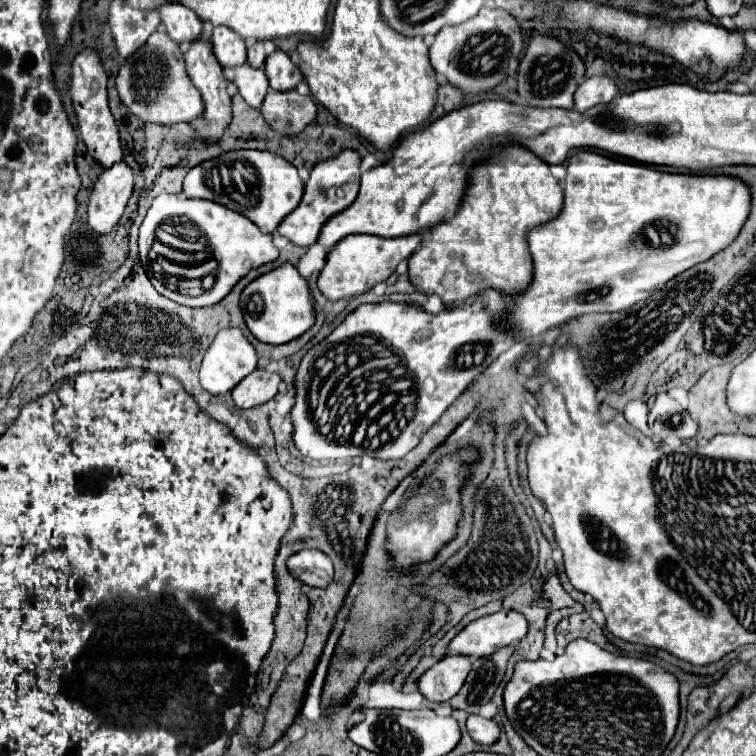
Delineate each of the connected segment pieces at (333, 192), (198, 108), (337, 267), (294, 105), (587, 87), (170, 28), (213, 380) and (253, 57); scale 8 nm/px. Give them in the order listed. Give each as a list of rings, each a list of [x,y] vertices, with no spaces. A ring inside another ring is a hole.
[[[344,149],[340,151],[336,157],[318,161],[314,165],[314,169],[310,171],[310,179],[306,181],[306,189],[304,189],[304,197],[300,201],[300,205],[280,223],[278,233],[286,239],[290,239],[294,245],[300,247],[310,247],[318,241],[320,229],[322,225],[338,215],[340,211],[348,209],[356,195],[358,195],[358,187],[360,187],[360,155],[354,149]]]
[[[160,31],[150,35],[146,45],[138,49],[124,67],[120,67],[116,87],[122,103],[142,121],[174,125],[202,115],[202,99],[184,71],[182,51],[166,33]]]
[[[412,233],[406,237],[396,239],[384,239],[384,237],[372,237],[372,235],[348,235],[342,239],[342,243],[336,243],[330,251],[324,269],[318,277],[318,287],[324,293],[326,299],[338,301],[338,299],[350,299],[356,295],[366,293],[376,283],[386,281],[398,267],[400,261],[408,259],[420,245],[422,233]]]
[[[268,91],[260,111],[264,121],[286,137],[300,135],[318,115],[318,107],[312,97],[300,95],[298,91]]]
[[[604,75],[590,77],[578,87],[578,91],[574,95],[574,103],[576,103],[574,109],[584,113],[586,109],[590,109],[598,103],[610,103],[618,95],[620,95],[620,87],[612,79],[608,79]]]
[[[164,3],[160,9],[160,19],[166,25],[168,35],[180,45],[180,43],[194,43],[204,35],[204,25],[190,11],[188,7],[182,7],[180,3]]]
[[[222,329],[214,337],[212,345],[204,355],[204,361],[200,365],[200,383],[212,395],[230,393],[246,375],[250,375],[256,369],[256,363],[258,363],[256,351],[250,345],[250,341],[244,337],[244,333],[240,329]]]
[[[256,43],[256,45],[252,45],[254,49],[248,49],[248,63],[252,65],[252,67],[264,67],[264,61],[266,61],[266,49],[264,49],[264,43]]]

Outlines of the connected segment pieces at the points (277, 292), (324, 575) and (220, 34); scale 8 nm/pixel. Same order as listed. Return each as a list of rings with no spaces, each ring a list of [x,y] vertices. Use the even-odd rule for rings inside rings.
[[[284,263],[278,269],[258,277],[242,291],[242,313],[252,335],[258,341],[270,345],[288,343],[306,333],[316,323],[316,311],[312,307],[308,283],[290,263]]]
[[[302,549],[288,557],[288,571],[310,587],[326,587],[334,575],[334,567],[326,553],[318,549]]]
[[[214,27],[210,43],[222,67],[238,67],[246,63],[246,45],[238,33],[226,27]]]

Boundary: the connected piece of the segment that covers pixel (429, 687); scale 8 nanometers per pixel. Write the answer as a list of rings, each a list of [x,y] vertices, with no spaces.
[[[448,655],[420,677],[418,687],[430,701],[448,701],[464,685],[470,667],[472,663],[466,655]]]

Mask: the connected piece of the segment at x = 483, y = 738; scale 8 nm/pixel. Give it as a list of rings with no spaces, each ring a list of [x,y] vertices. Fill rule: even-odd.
[[[470,715],[466,721],[468,733],[474,741],[482,743],[482,745],[492,745],[498,741],[500,737],[500,727],[498,723],[494,723],[492,719],[484,719],[480,715]]]

